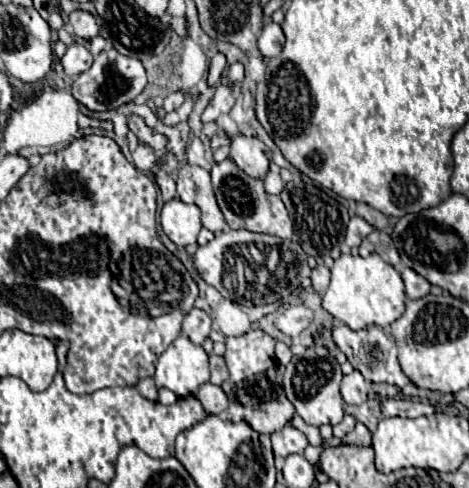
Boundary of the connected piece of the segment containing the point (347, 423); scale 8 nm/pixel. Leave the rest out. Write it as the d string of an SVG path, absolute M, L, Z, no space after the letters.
M345 414L345 418L343 418L337 426L333 426L333 436L343 438L343 436L345 436L345 434L349 434L353 428L355 428L355 418L353 418L353 416L349 416L349 414Z

